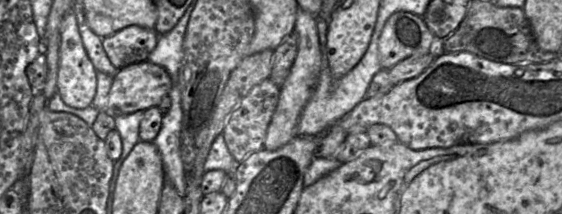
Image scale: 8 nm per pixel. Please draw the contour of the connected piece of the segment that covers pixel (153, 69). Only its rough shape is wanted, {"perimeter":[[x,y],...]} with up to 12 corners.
{"perimeter":[[148,60],[119,69],[104,110],[111,117],[158,106],[173,87]]}

